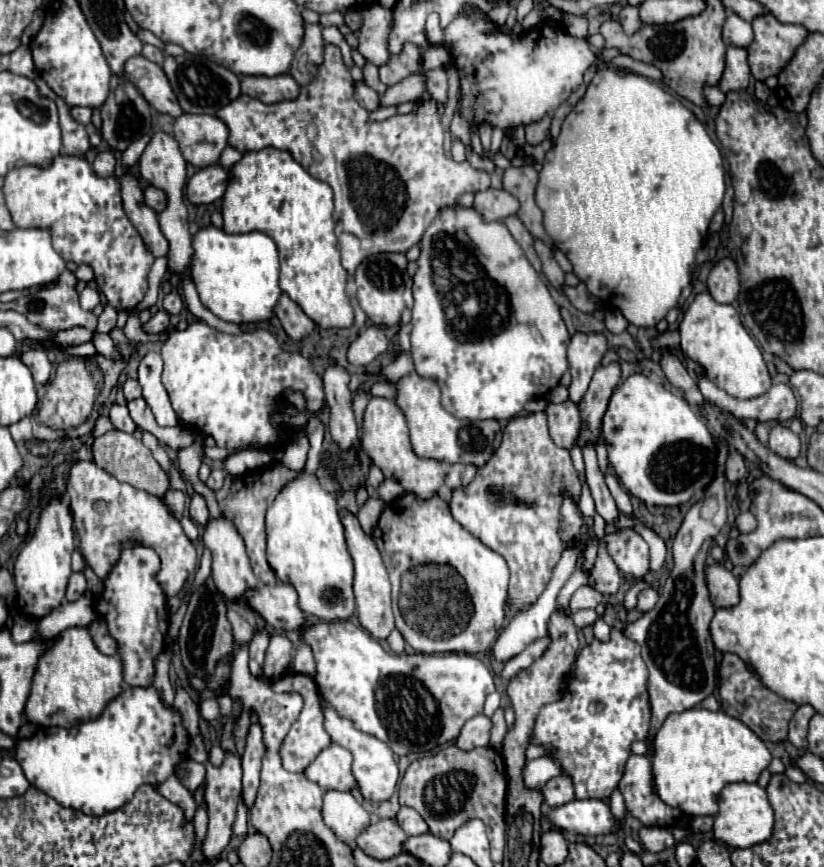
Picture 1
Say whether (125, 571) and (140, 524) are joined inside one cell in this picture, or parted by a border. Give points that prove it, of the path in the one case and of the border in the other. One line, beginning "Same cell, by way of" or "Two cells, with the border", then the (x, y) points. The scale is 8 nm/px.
Two cells, with the border (104, 580), (109, 577), (111, 571), (117, 566), (123, 552), (123, 547), (128, 542), (137, 542), (145, 547), (154, 549), (159, 558)

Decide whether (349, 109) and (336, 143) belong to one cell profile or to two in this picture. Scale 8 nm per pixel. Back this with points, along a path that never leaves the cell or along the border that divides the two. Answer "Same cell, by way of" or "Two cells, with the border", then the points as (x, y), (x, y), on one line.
Same cell, by way of (329, 105), (332, 139)

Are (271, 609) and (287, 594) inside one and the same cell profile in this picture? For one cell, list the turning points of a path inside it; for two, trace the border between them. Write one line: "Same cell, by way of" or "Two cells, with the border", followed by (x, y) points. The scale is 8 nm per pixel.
Same cell, by way of (280, 601)

